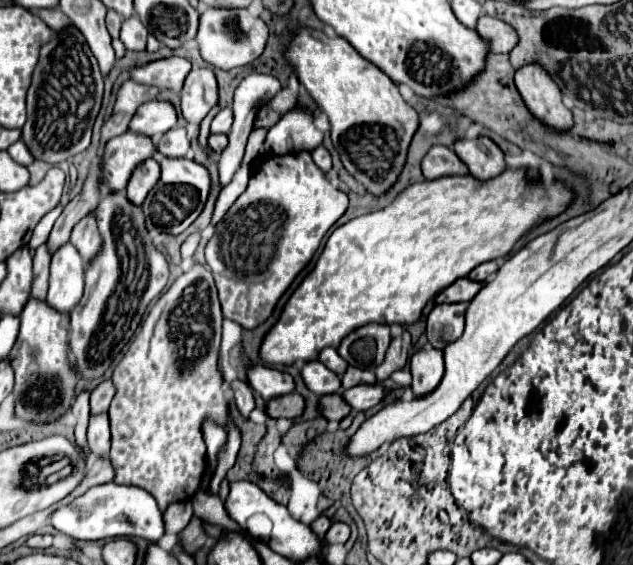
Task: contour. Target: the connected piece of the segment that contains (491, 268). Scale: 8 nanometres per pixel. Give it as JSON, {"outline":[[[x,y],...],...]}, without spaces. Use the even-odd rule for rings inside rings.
{"outline":[[[484,262],[484,264],[480,264],[480,266],[476,266],[470,274],[468,274],[468,278],[470,280],[474,280],[474,282],[484,282],[490,274],[494,274],[498,270],[498,264],[496,262]]]}

